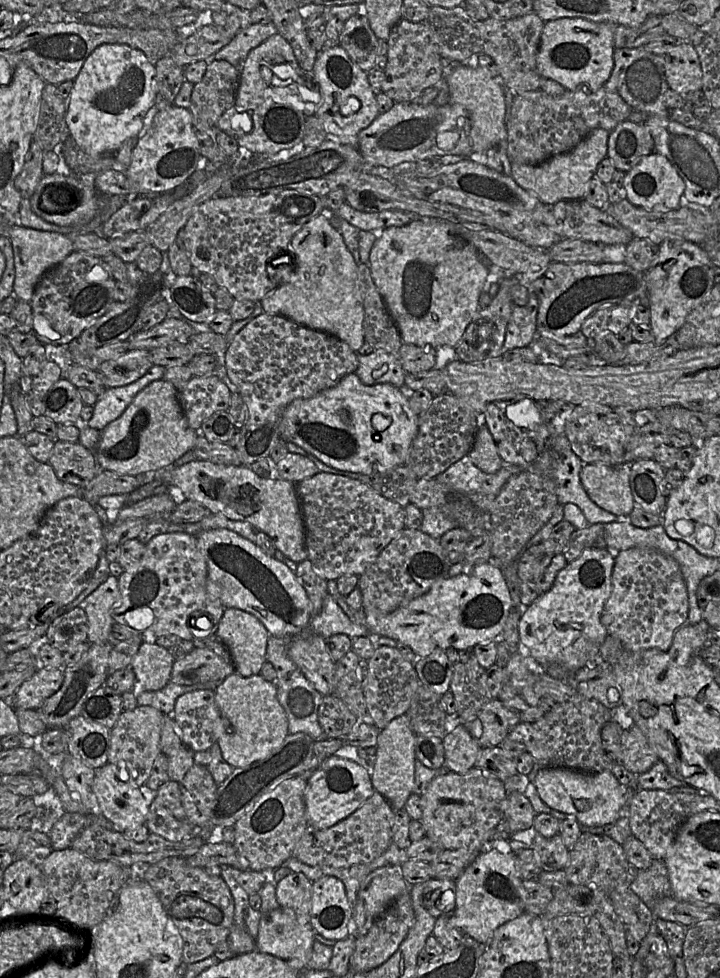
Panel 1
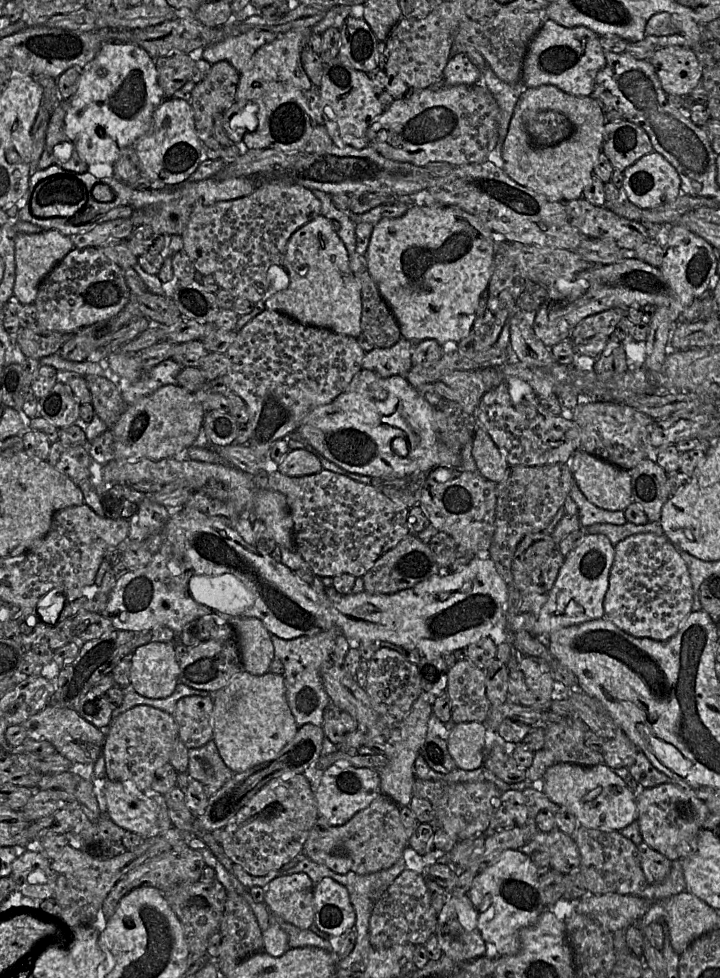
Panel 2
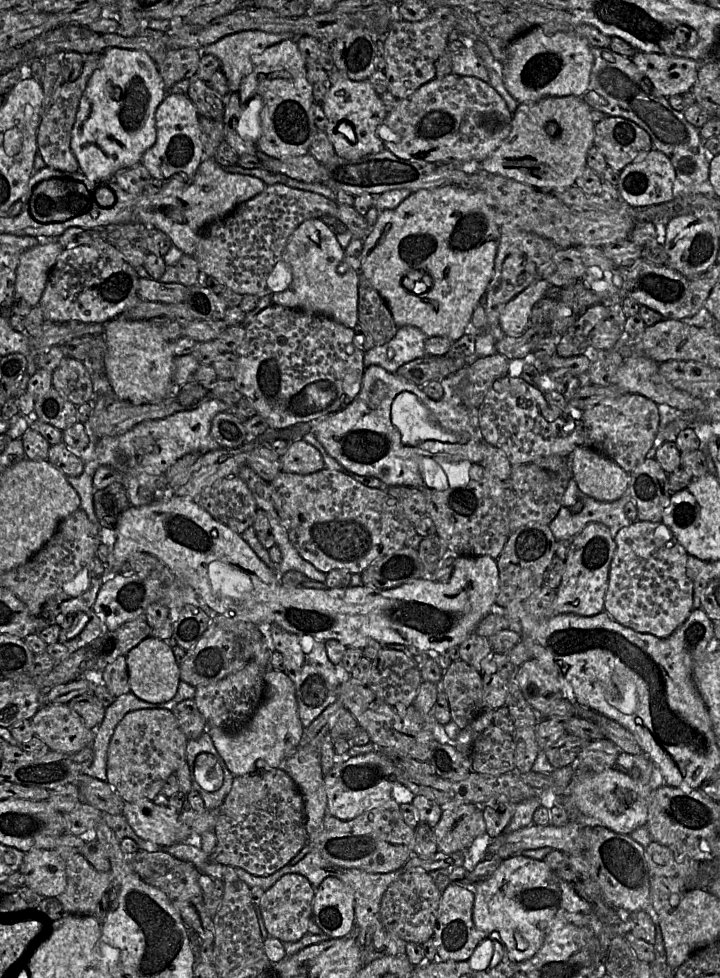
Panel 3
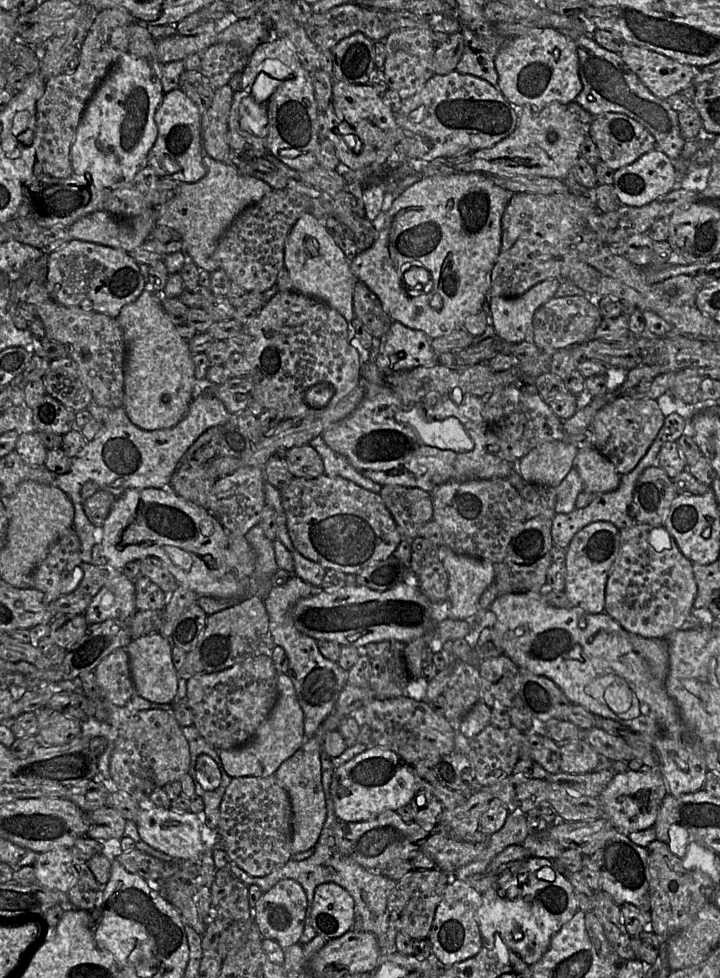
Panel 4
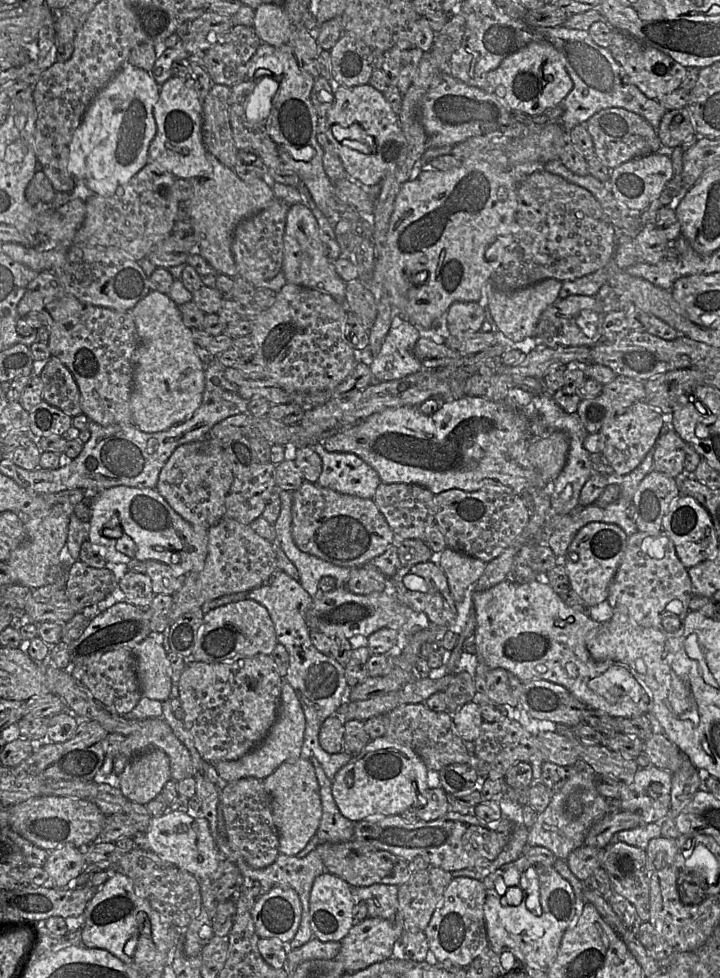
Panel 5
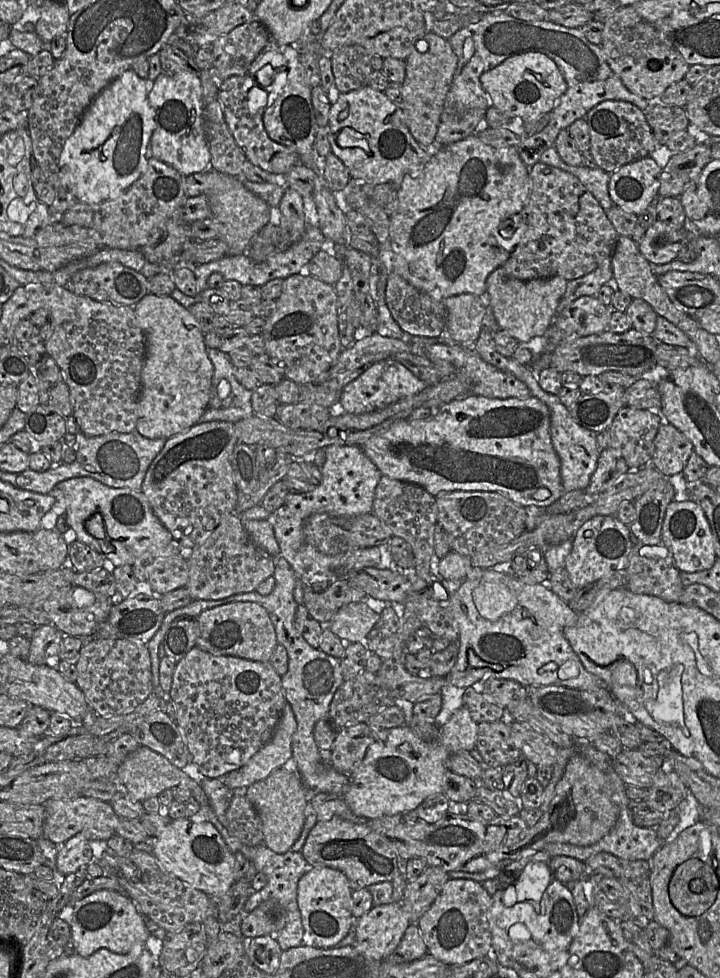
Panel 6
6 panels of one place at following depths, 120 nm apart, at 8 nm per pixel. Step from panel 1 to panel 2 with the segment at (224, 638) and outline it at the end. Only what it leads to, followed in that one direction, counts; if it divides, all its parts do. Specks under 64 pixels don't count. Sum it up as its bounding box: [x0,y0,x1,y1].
[230,617,275,675]

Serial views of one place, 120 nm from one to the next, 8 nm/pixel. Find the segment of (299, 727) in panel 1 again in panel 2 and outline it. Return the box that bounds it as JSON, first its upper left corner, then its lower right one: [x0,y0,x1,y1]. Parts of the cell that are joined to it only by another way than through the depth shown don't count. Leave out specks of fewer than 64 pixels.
[271,634,335,725]

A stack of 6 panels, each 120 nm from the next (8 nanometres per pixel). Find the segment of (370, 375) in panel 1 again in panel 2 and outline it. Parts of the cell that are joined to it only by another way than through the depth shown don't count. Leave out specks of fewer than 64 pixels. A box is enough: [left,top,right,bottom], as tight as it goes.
[362,338,416,378]

